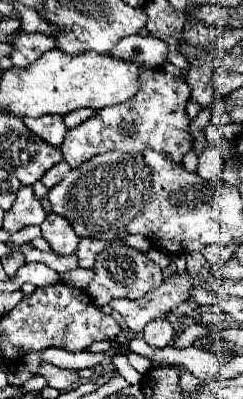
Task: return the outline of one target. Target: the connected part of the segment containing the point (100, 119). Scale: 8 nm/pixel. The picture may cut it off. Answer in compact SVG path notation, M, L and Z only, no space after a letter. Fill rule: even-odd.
M150 70L142 74L142 90L130 100L118 106L98 110L90 120L66 132L62 142L64 160L70 168L78 168L96 154L118 150L118 152L138 152L144 148L162 150L174 162L182 162L184 154L192 148L192 138L188 134L186 104L190 102L190 88L184 80L168 74L166 70Z

